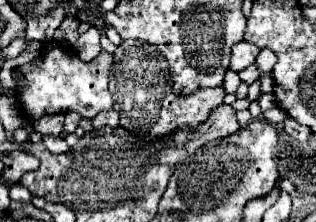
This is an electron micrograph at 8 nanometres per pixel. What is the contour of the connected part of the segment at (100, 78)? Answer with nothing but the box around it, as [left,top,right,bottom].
[17,44,113,120]

